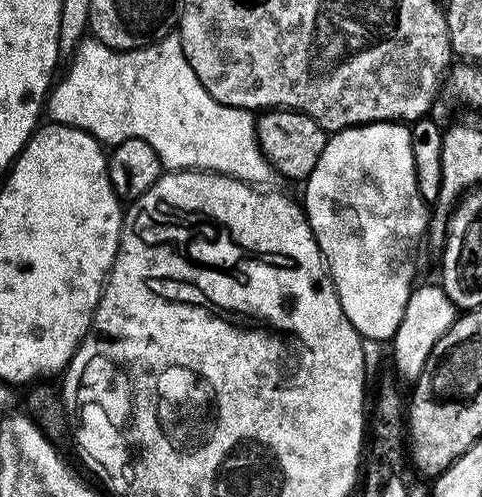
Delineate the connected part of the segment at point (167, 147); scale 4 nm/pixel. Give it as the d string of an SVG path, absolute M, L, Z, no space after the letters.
M179 35L162 38L147 48L133 48L131 52L107 48L101 40L85 38L72 53L70 63L68 73L64 77L61 75L48 93L46 116L51 123L80 128L104 146L115 146L126 138L142 138L142 142L150 142L150 146L154 146L161 165L168 170L217 172L233 176L243 184L271 185L268 183L274 179L272 163L260 149L253 113L245 108L219 104L208 93L206 86L198 82L198 74L194 74L190 62L186 62Z

